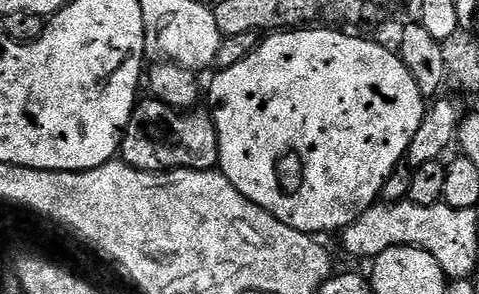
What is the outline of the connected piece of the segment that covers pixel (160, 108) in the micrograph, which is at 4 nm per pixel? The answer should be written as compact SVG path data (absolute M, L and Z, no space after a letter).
M156 100L138 101L121 138L120 161L136 170L212 170L221 161L212 113L182 112Z

